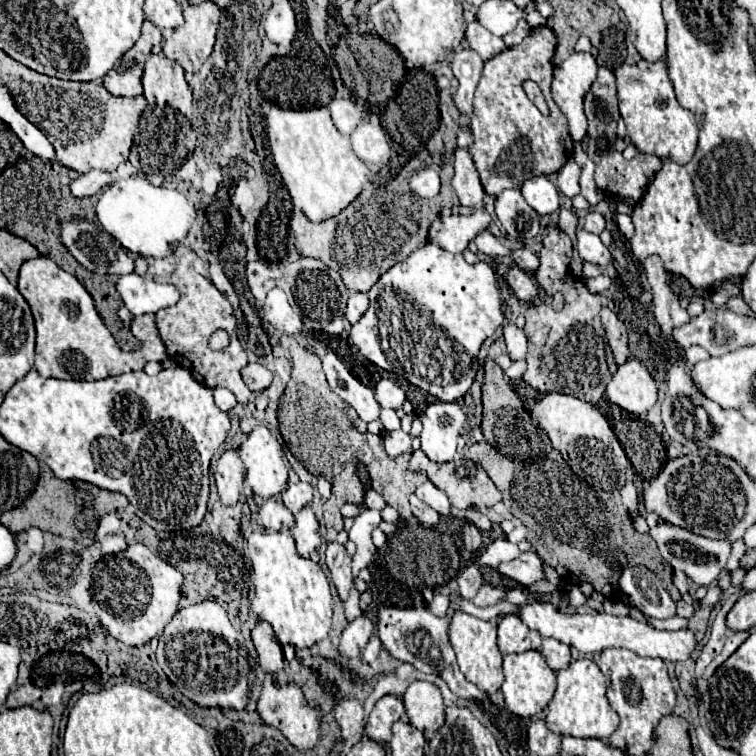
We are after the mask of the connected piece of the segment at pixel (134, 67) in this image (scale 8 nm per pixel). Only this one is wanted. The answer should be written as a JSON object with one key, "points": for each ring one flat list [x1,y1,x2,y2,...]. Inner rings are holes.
{"points":[[145,20,141,35,134,48,130,48,122,60,104,76,104,88,112,96,140,96,142,94,142,68,152,54,154,43,162,43,162,33,152,22]]}

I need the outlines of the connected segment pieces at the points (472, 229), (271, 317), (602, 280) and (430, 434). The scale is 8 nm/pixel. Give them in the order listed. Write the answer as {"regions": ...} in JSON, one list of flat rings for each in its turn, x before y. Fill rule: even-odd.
{"regions":[[[478,208,470,216,438,216,428,230,428,240,448,252,460,254,468,248,468,242,474,240,478,232,488,228,490,222,492,218,484,208]],[[274,288,268,292,262,312,264,312,262,316,264,322,268,322,278,332,298,334,302,330,302,320,294,314,294,310,286,300,286,294,280,288]],[[608,276,584,278,584,284,588,286,588,290,592,290,592,294,602,294,604,290,608,290,608,286,610,286,610,278,608,278]],[[458,402,430,404,422,414,422,452,434,462,450,462,456,456,460,430,466,422,466,408]]]}

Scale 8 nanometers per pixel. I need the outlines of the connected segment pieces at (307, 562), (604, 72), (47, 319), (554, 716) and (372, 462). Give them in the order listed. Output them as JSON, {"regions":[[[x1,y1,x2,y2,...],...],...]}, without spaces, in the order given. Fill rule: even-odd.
{"regions":[[[254,532,248,538,248,550,254,566,254,592,250,596,250,606,260,620,272,624,278,642,306,648,316,644,318,640,324,640,332,626,334,602,328,576,320,568,320,564,310,558,302,558,296,552,294,538,288,532]],[[598,68,598,78,594,80,592,88,588,90,588,94,584,96,584,114,588,118,588,156,590,160,596,164,596,186,602,192,610,192,610,194,618,194,622,198,630,198,630,200,640,200,650,178,654,178,654,174,662,168,662,162,658,156,648,158,646,162,642,158,634,158,634,160,626,160,620,152,616,152,614,144,616,144,616,122,620,120,620,112,618,112,618,96,616,96,616,78,608,68],[642,168,650,168,650,174,640,174]],[[46,256,28,260,20,268,18,290,30,304,36,320,36,370,44,378,64,378,64,380,102,380,108,376,118,376,122,372,134,370,134,366,144,368,148,360,162,362,168,358,166,346,160,340,158,328,152,324,152,336,146,338,138,354,122,354,114,336,104,326,98,316,94,302,86,288,68,272,64,272,56,262]],[[572,660,570,666,566,670,560,670,556,676,558,686,546,716,548,728,562,736,598,738,598,740,610,738,610,734,618,728,620,718,612,710,612,706,608,706,606,676,598,668,598,664,592,660]],[[284,336,284,348,292,354,292,378,284,390,284,396,280,400,278,406,278,422,280,422,280,434,296,434,298,438,298,452,296,458,306,466,306,470,310,474,316,476,324,476,326,480,332,482,332,498,323,506,323,518,325,526,332,526,336,530,344,528,344,518,340,514,340,508,344,504,360,504,362,496,364,496,364,488,362,482,356,474,356,460,364,462,368,472,370,472,370,480,372,480,372,488,376,488,386,502,400,510,402,518,410,518,412,510,410,510,410,494,414,494,414,490,420,486,420,482,426,482,426,474,422,474,420,480,420,472,412,472,408,470,410,456,402,454,398,458,392,460,392,466,388,464,388,456,384,452,382,446,382,438,374,436,370,432,361,434,354,427,354,420,358,420,356,410,346,404,338,394,332,392,332,388,326,382,326,376,322,372,322,364,320,358,312,352,308,352,306,348,302,348,294,338]]]}

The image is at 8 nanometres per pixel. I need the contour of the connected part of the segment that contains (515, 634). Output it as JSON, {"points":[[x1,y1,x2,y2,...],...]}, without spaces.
{"points":[[504,616,498,622,498,648,502,654,530,650,528,626,518,616]]}

